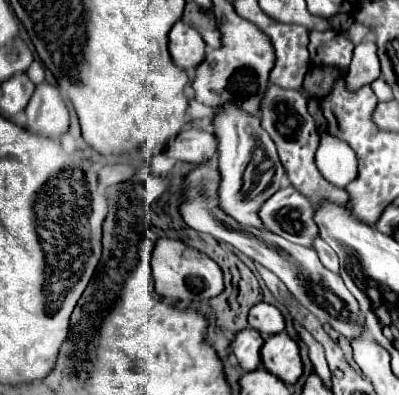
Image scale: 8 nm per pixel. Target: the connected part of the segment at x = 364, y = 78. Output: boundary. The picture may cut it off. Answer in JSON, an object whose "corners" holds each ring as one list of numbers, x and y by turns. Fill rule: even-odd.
{"corners":[[359,43,353,51,353,61,349,65,349,73,345,77,347,91,355,93,363,85,371,85,381,75,377,45,375,43]]}

